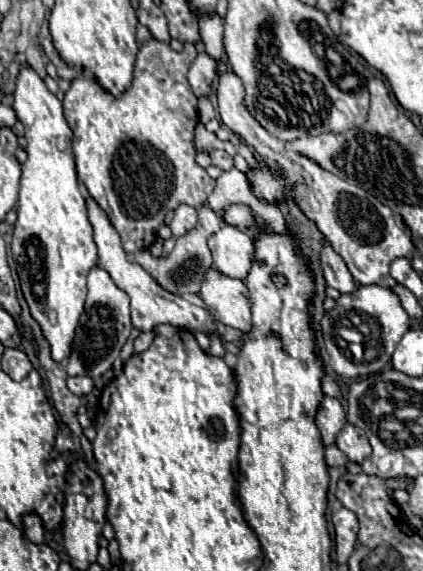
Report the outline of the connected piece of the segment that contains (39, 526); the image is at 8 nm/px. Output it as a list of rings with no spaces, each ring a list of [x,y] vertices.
[[[27,512],[27,514],[23,514],[21,522],[23,522],[23,534],[25,534],[25,538],[29,538],[35,544],[41,544],[43,542],[43,534],[45,534],[41,518],[35,512]]]

